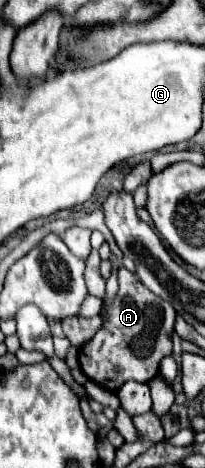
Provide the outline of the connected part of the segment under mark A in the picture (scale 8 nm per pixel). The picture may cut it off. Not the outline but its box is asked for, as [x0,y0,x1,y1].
[79,266,175,392]

